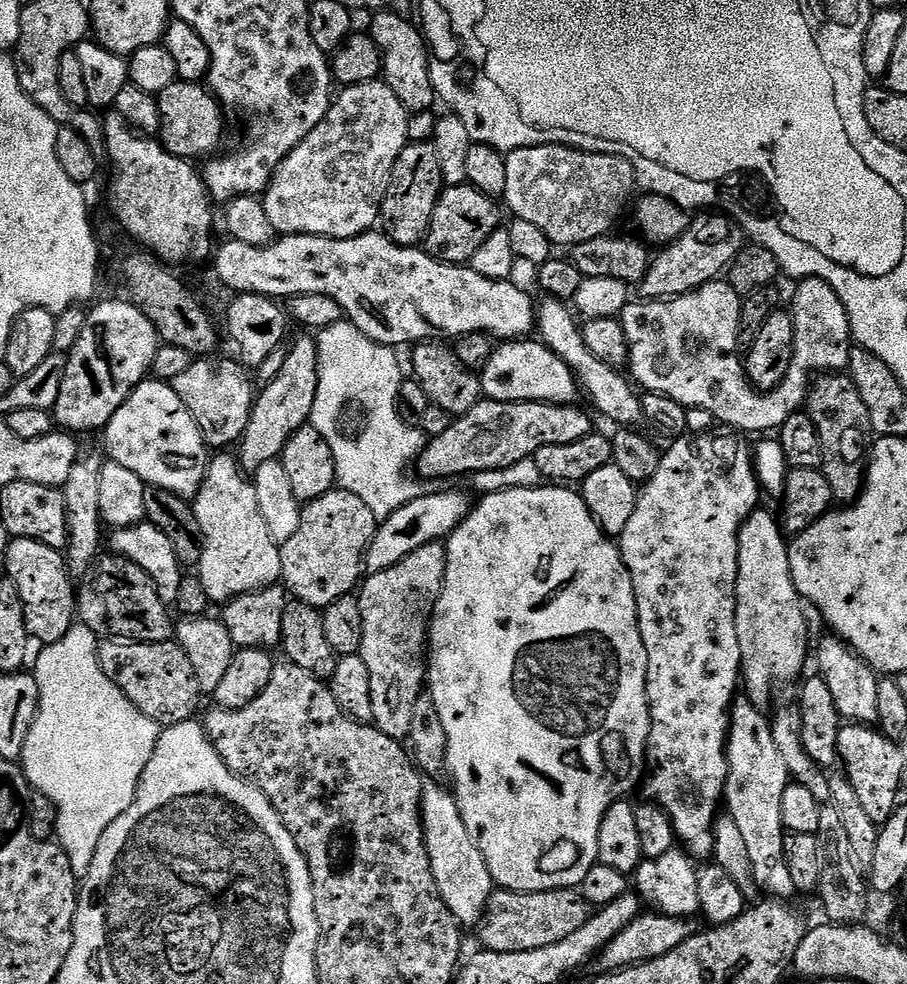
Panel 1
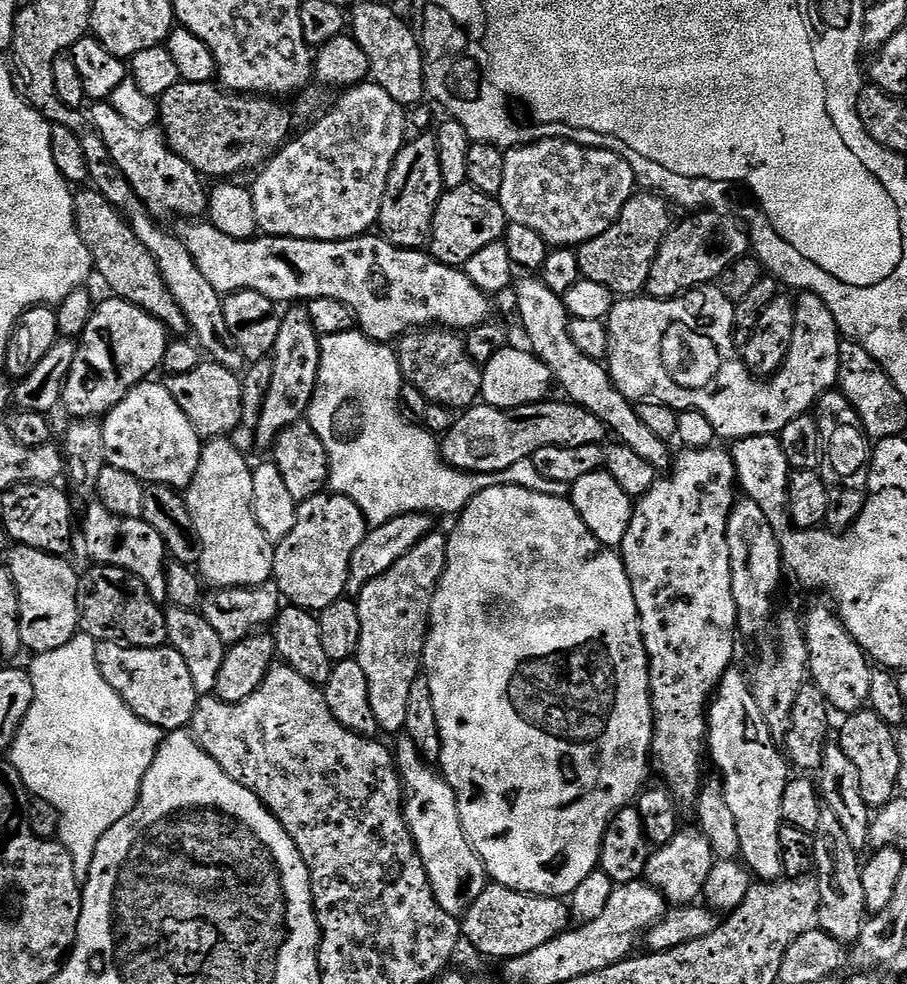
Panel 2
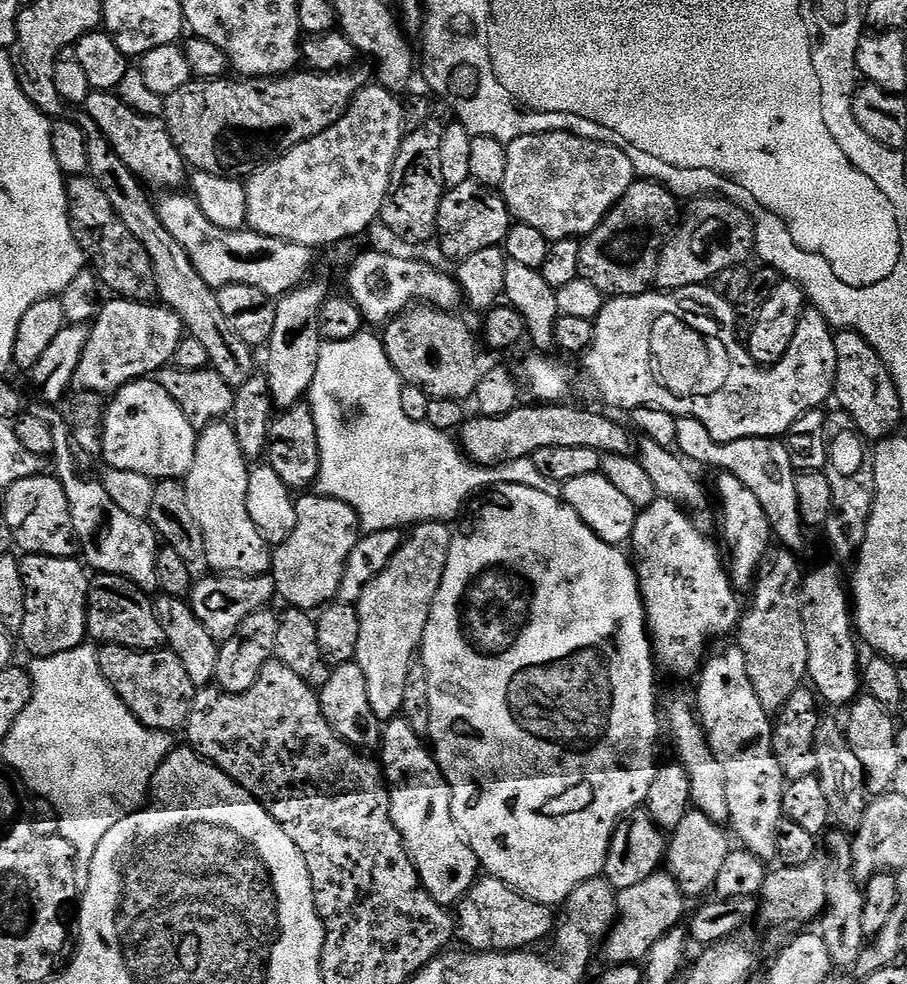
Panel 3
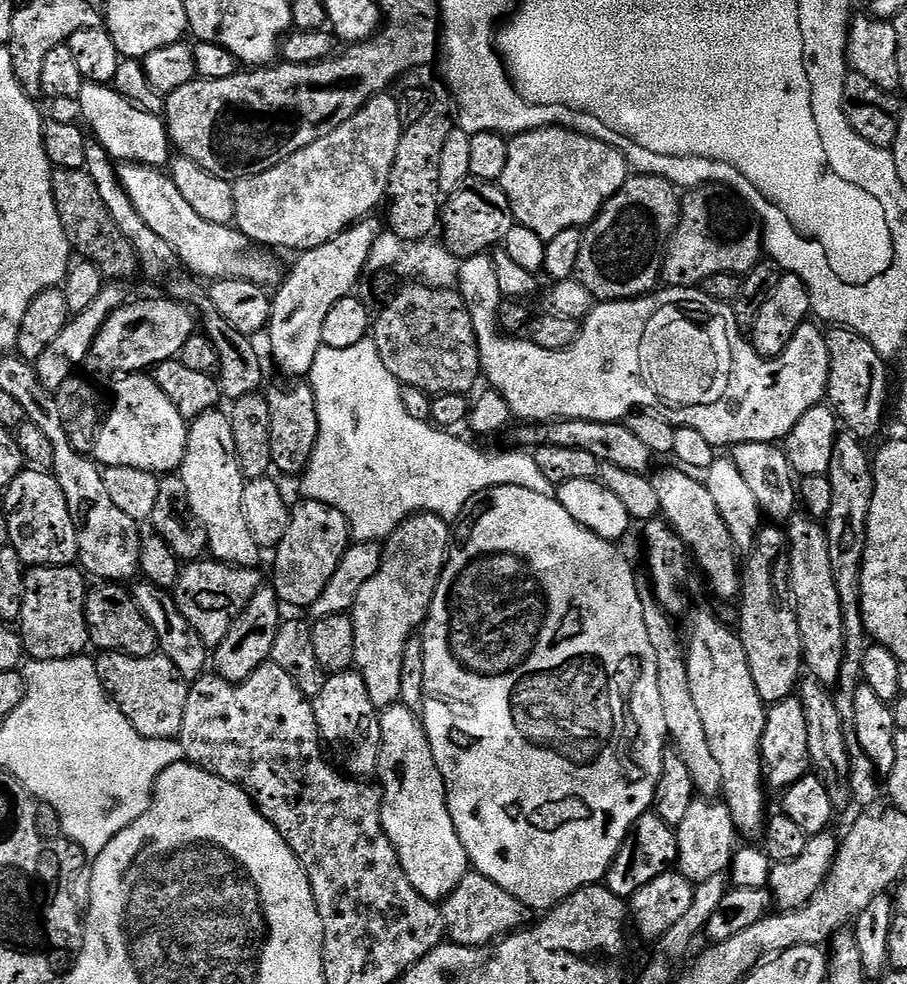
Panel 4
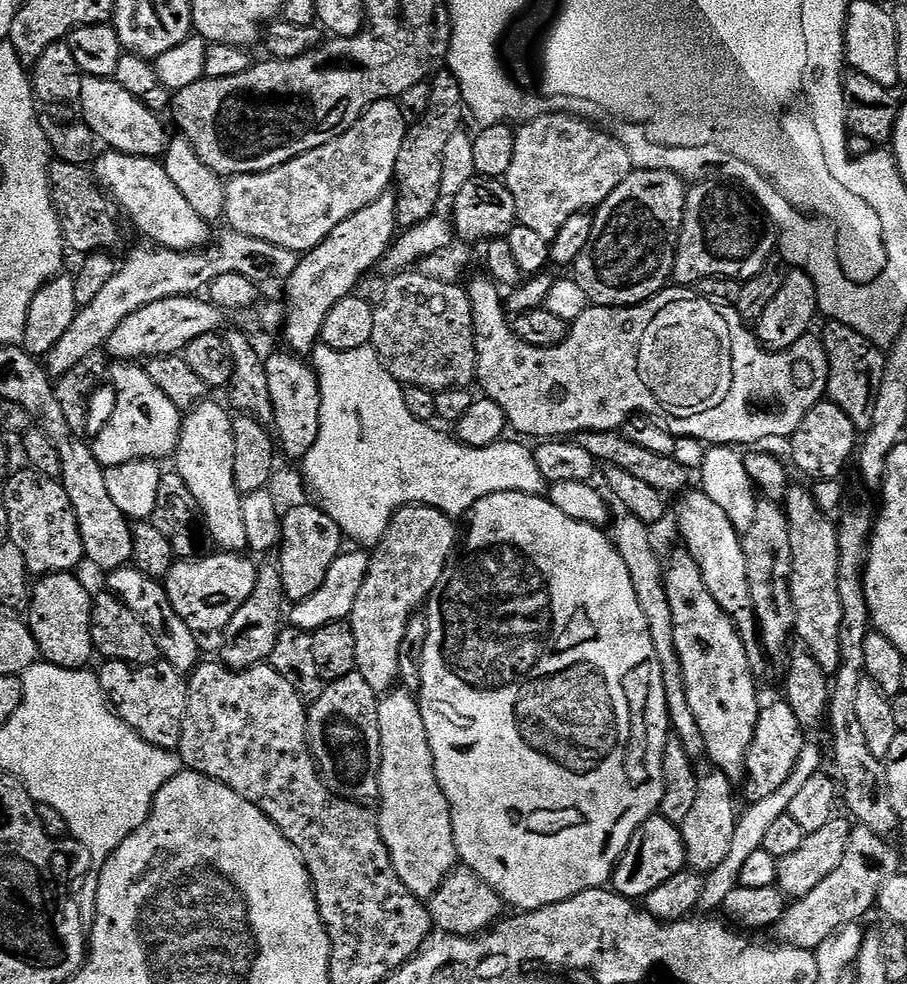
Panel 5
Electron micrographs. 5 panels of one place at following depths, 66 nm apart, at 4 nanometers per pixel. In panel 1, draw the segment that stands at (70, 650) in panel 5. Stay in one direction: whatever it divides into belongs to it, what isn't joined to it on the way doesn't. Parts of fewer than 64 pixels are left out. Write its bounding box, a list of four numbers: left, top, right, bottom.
[2,538,78,646]

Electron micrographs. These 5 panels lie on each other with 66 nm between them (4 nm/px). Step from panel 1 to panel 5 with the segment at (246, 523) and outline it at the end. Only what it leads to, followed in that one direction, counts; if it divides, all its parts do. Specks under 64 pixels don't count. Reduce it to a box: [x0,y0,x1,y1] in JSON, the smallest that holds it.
[174,402,248,553]

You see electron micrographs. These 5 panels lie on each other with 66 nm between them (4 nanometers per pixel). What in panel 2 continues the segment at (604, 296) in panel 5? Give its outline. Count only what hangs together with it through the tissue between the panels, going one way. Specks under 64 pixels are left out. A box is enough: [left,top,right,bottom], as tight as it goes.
[578,194,670,298]

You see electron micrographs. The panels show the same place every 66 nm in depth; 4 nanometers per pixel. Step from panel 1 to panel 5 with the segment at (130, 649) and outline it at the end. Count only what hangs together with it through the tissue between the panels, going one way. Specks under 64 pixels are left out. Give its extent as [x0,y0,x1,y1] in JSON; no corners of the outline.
[98,660,188,749]

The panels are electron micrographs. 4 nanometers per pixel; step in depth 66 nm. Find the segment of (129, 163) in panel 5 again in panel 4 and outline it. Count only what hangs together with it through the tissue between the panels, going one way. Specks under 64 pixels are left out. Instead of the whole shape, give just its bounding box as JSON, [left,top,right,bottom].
[118,163,282,286]

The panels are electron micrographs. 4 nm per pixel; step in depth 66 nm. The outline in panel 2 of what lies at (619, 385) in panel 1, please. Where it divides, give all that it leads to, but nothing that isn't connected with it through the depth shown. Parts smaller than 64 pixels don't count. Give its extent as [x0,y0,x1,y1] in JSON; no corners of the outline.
[514,278,669,470]

